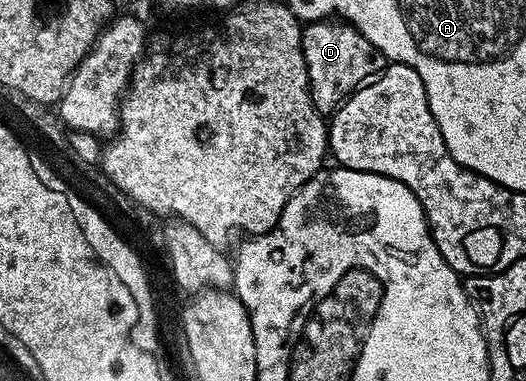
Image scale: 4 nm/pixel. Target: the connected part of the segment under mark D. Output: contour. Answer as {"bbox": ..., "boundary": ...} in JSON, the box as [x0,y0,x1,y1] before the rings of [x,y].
{"bbox":[302,19,388,115],"boundary":[[[338,19],[309,22],[302,30],[302,50],[308,67],[312,103],[323,115],[334,110],[360,86],[386,68],[388,62],[382,52],[360,31]]]}

